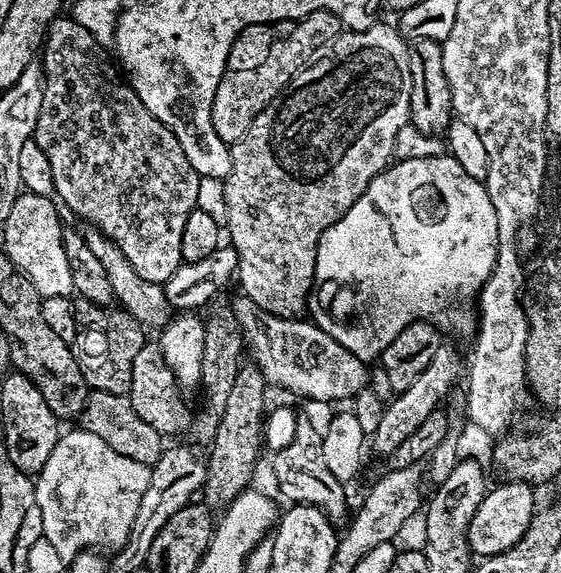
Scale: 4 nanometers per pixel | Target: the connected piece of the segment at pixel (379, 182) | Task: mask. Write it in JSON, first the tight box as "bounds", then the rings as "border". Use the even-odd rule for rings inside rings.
{"bounds":[313,153,499,364],"border":[[[443,153],[423,160],[394,161],[373,177],[365,191],[359,196],[359,200],[355,200],[351,204],[351,208],[341,219],[327,227],[319,240],[315,272],[313,273],[315,302],[325,309],[325,314],[329,318],[318,317],[316,324],[319,328],[323,328],[323,332],[327,332],[335,340],[339,340],[339,344],[343,344],[343,348],[347,348],[347,352],[351,352],[360,362],[366,364],[376,363],[380,359],[381,353],[385,351],[386,342],[393,339],[394,334],[403,332],[403,328],[413,325],[414,322],[427,322],[435,326],[438,331],[444,332],[449,326],[449,318],[453,318],[455,333],[472,335],[475,330],[474,319],[472,322],[471,319],[465,318],[465,310],[461,306],[467,305],[469,298],[476,299],[481,287],[491,276],[493,265],[497,263],[498,240],[499,224],[495,214],[495,204],[491,204],[491,196],[487,196],[484,182],[475,180],[475,176],[467,176],[467,172],[463,172],[459,160],[455,160],[448,153]]]}

